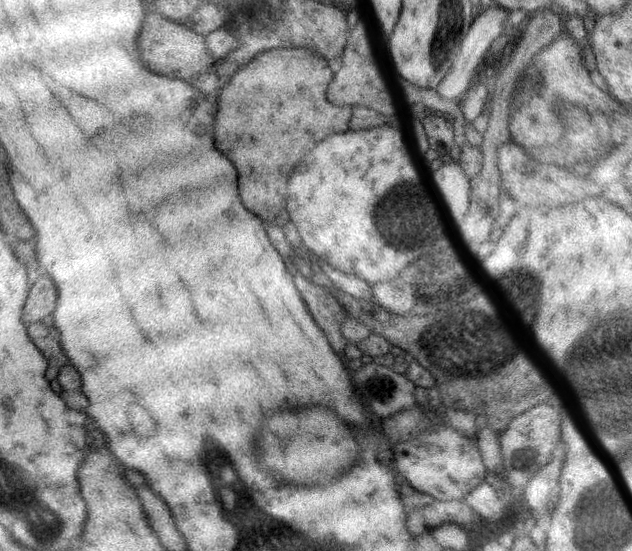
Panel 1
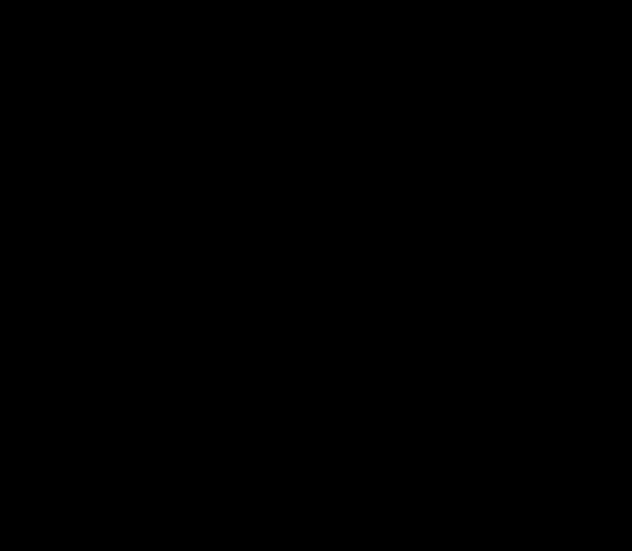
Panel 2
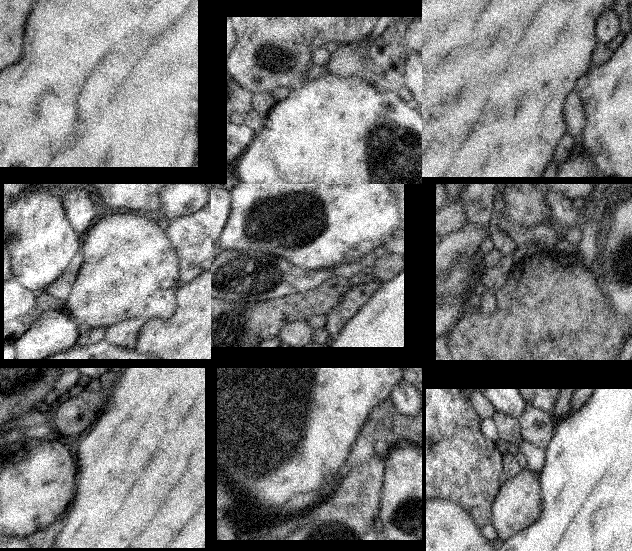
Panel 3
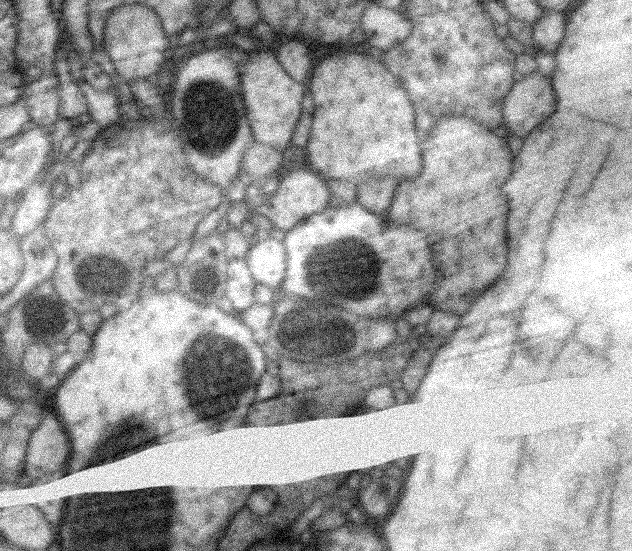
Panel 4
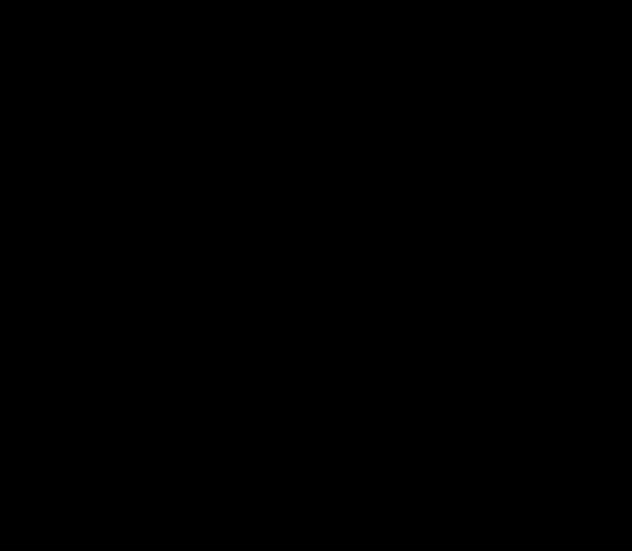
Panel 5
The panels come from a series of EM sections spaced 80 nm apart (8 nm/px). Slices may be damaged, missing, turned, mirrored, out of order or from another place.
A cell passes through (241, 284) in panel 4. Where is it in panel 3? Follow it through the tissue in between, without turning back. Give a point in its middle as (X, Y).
(421, 83)

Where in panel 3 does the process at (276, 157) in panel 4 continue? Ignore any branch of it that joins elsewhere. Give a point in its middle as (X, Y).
(12, 301)

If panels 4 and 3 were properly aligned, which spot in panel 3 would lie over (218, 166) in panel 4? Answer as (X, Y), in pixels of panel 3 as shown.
(630, 315)

